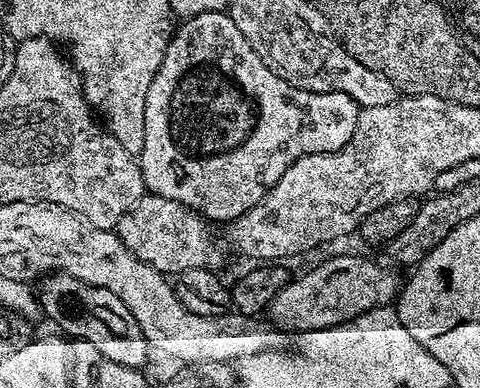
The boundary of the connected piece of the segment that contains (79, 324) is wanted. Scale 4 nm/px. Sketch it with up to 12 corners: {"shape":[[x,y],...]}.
{"shape":[[60,272],[42,316],[105,359],[144,368],[147,340],[113,291]]}

